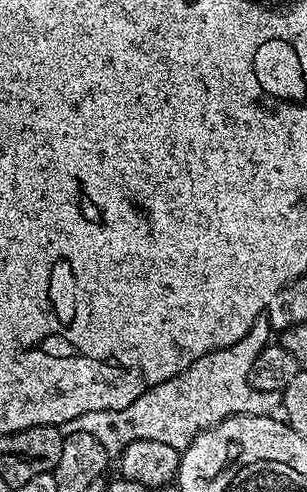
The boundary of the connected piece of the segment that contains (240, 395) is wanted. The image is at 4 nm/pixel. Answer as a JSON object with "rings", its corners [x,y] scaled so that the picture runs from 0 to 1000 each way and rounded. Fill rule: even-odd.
{"rings":[[[847,640],[834,654],[821,654],[821,671],[808,671],[782,695],[625,736],[612,752],[573,768],[547,768],[547,776],[521,776],[521,785],[495,785],[495,793],[456,801],[430,825],[404,825],[404,833],[261,841],[261,850],[221,866],[225,876],[300,882],[300,890],[313,890],[313,898],[326,898],[352,923],[391,923],[446,894],[537,898],[590,915],[609,911],[664,874],[759,846],[873,846],[902,839],[919,799],[834,793],[814,783],[821,736],[834,736],[834,720],[847,720],[847,711],[883,697],[879,681],[879,652],[863,640]]]}

